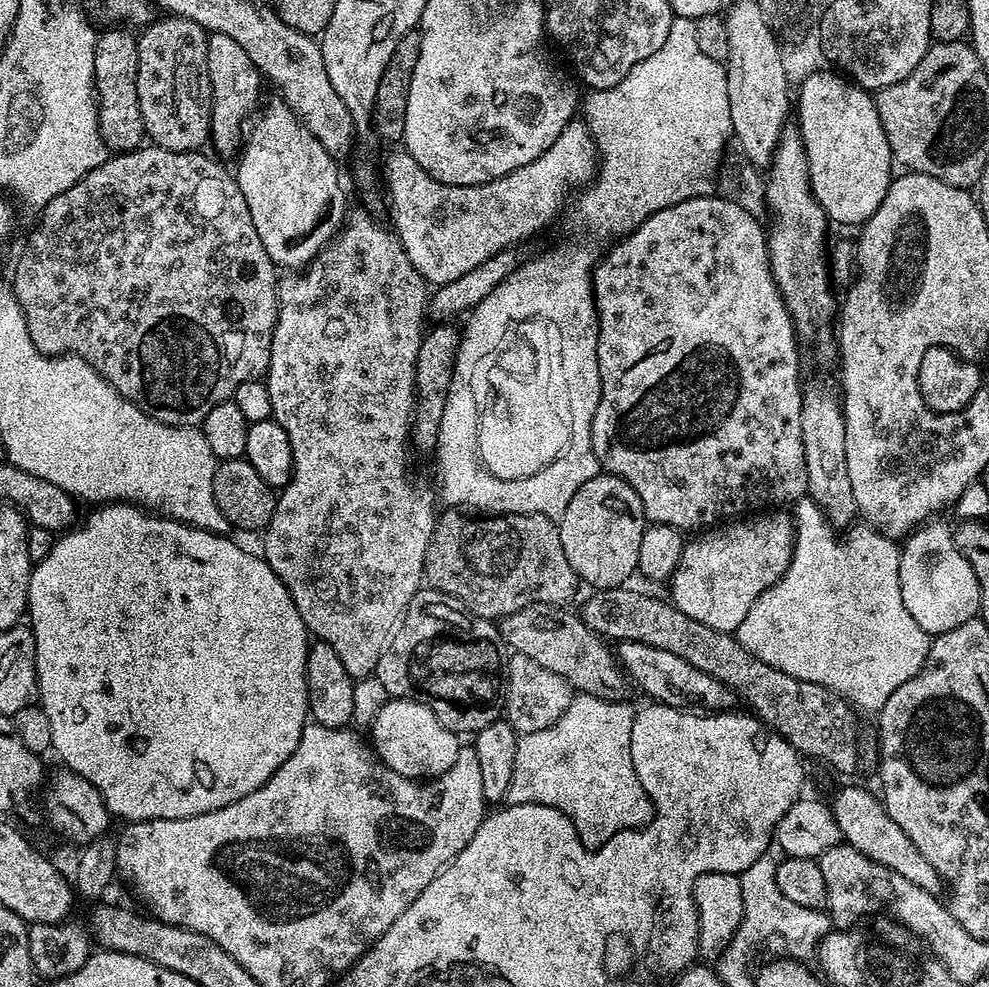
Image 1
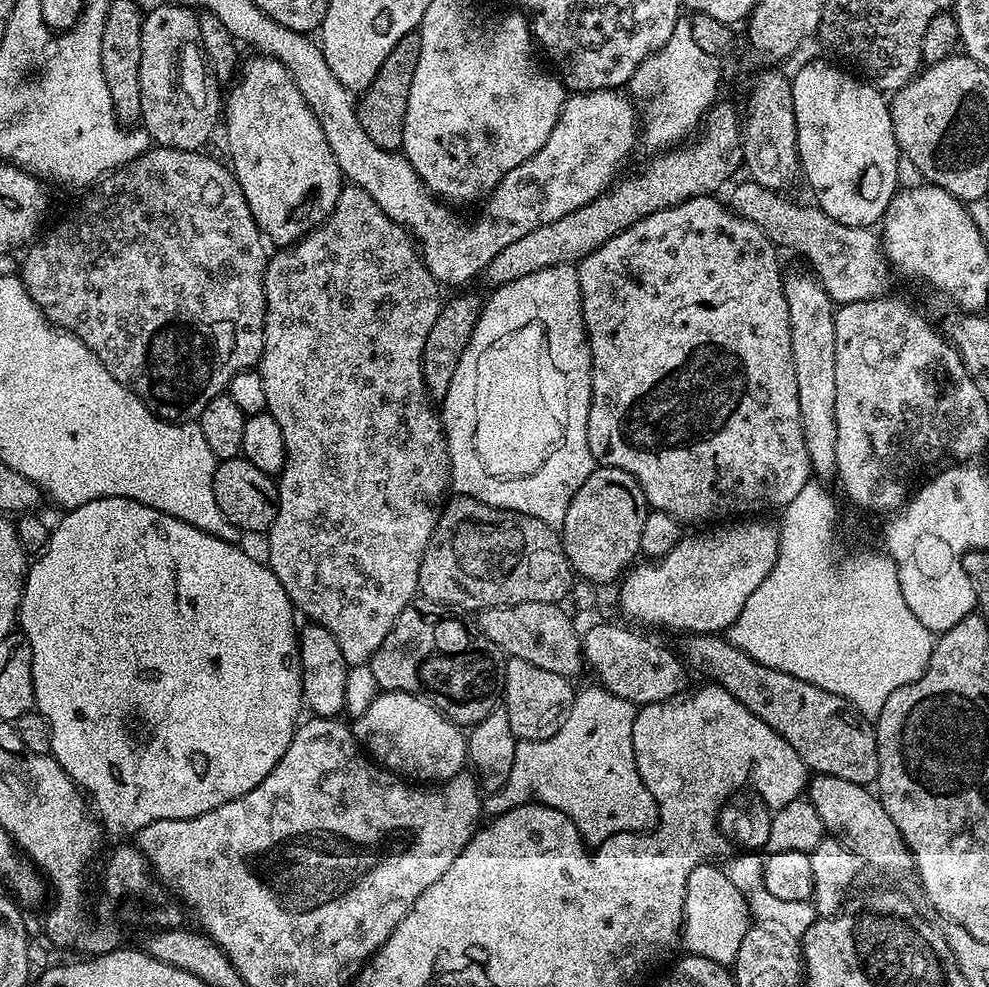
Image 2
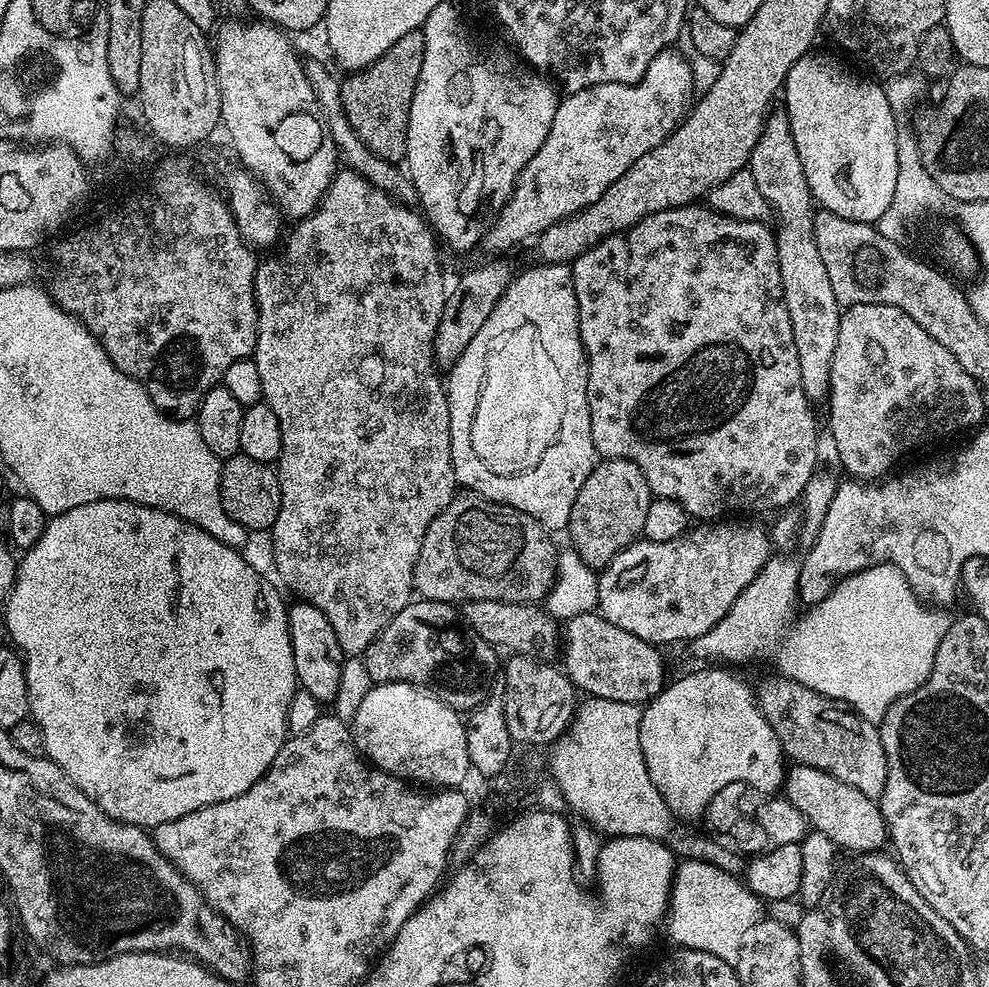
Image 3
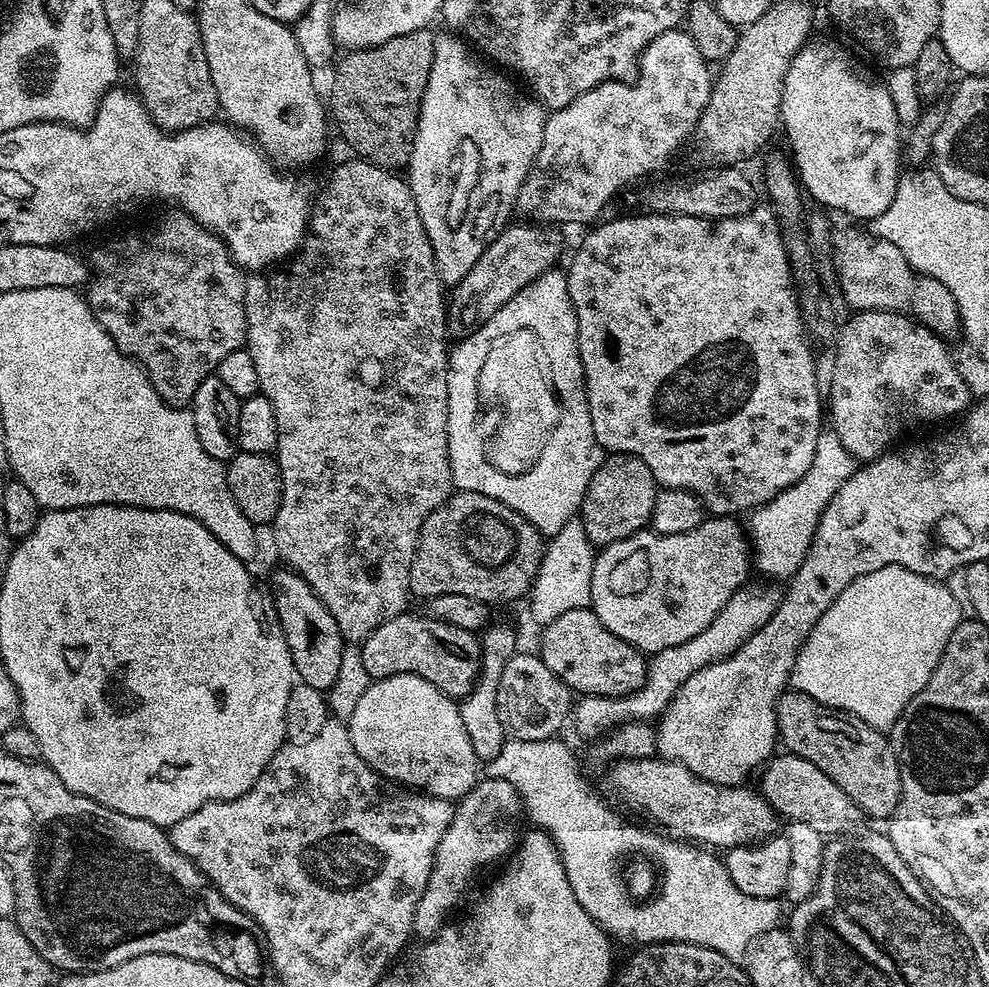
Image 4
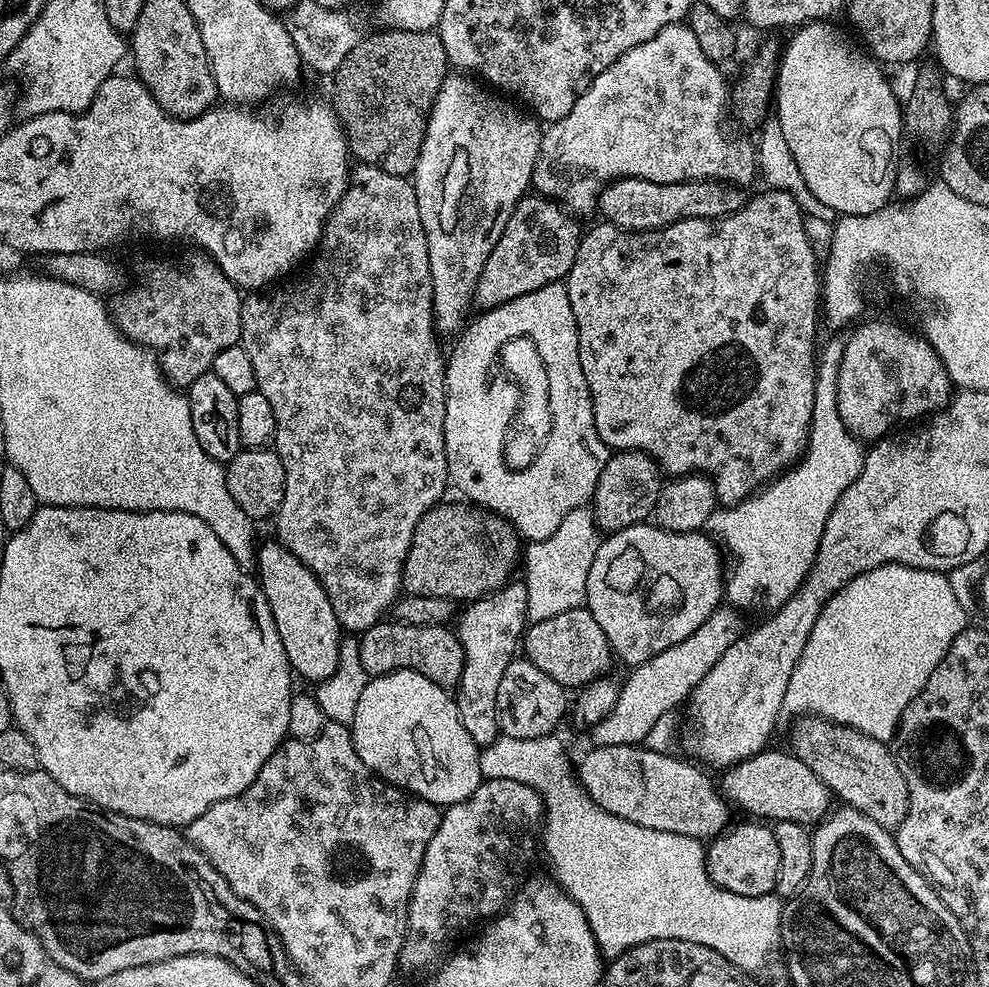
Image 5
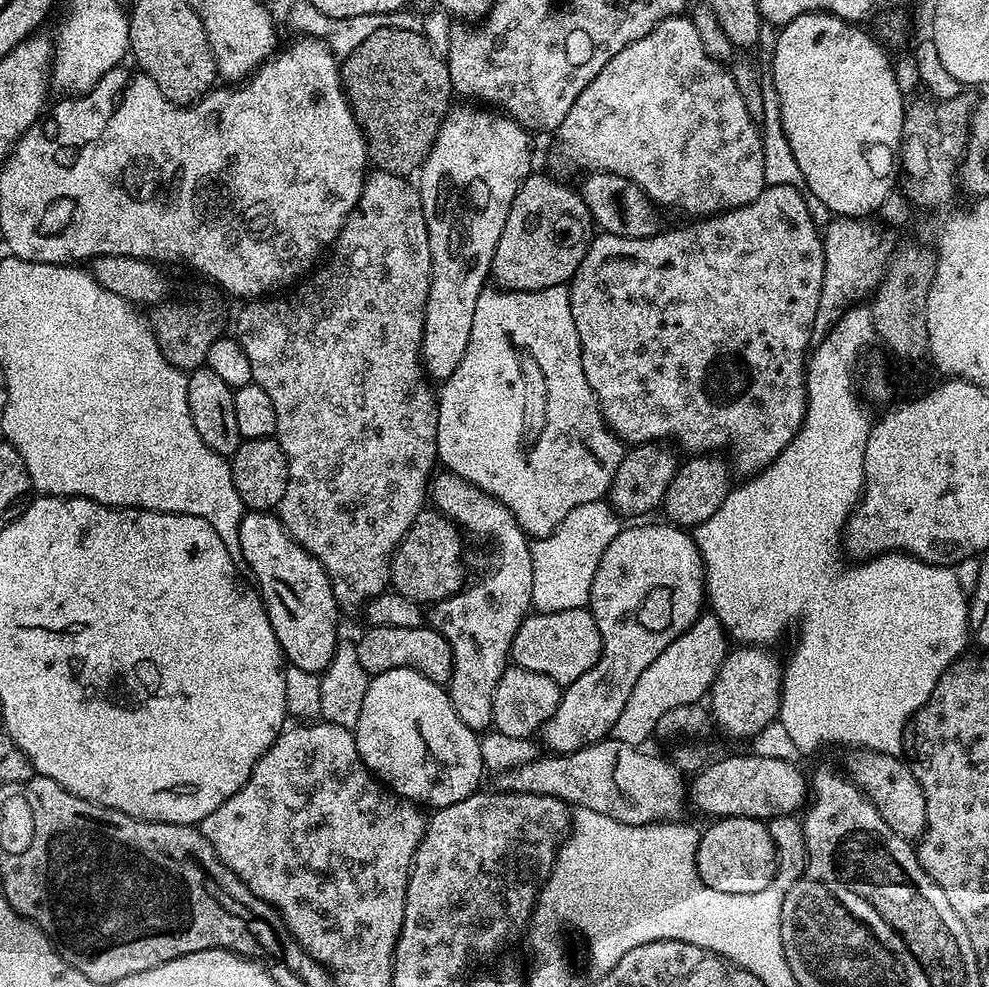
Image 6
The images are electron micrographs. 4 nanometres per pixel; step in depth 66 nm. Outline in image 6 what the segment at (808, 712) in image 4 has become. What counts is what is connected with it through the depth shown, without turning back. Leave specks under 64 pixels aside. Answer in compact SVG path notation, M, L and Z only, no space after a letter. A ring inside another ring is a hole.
M867 750L849 752L852 753L848 756L847 775L876 807L878 814L882 814L886 826L890 826L890 830L899 836L919 837L926 824L926 802L911 767L900 756Z

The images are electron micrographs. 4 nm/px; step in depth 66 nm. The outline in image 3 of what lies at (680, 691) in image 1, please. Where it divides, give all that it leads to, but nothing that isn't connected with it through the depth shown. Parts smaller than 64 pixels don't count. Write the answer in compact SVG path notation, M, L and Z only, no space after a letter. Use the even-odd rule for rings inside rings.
M599 611L578 614L562 628L562 671L581 693L606 698L610 702L645 705L666 687L661 649L646 642L622 626L614 626Z

